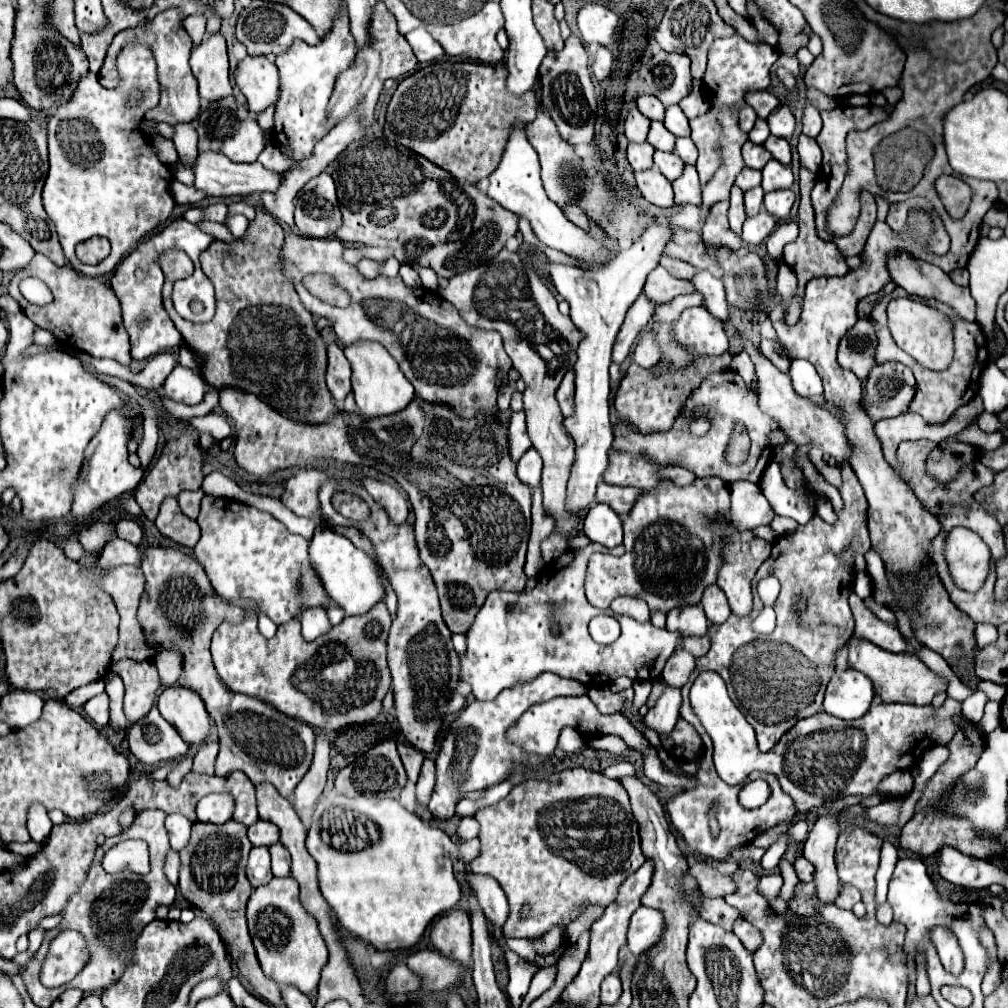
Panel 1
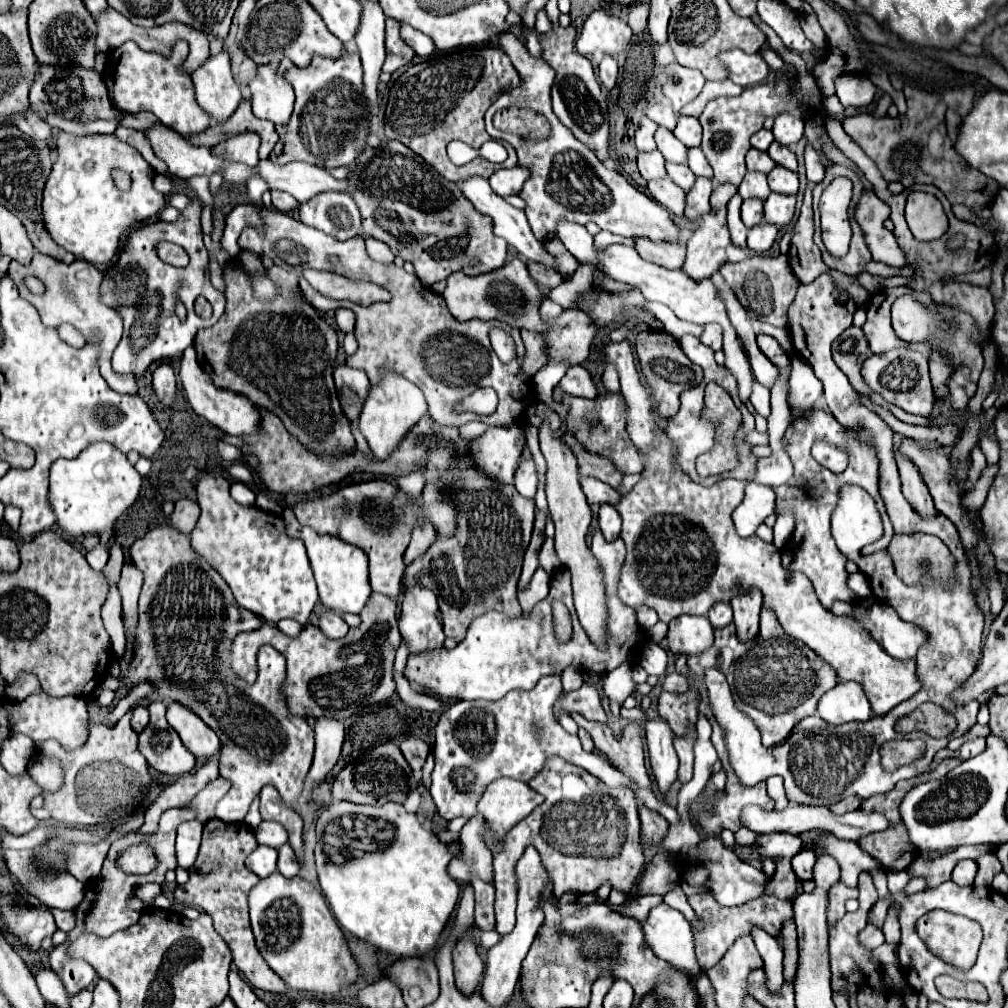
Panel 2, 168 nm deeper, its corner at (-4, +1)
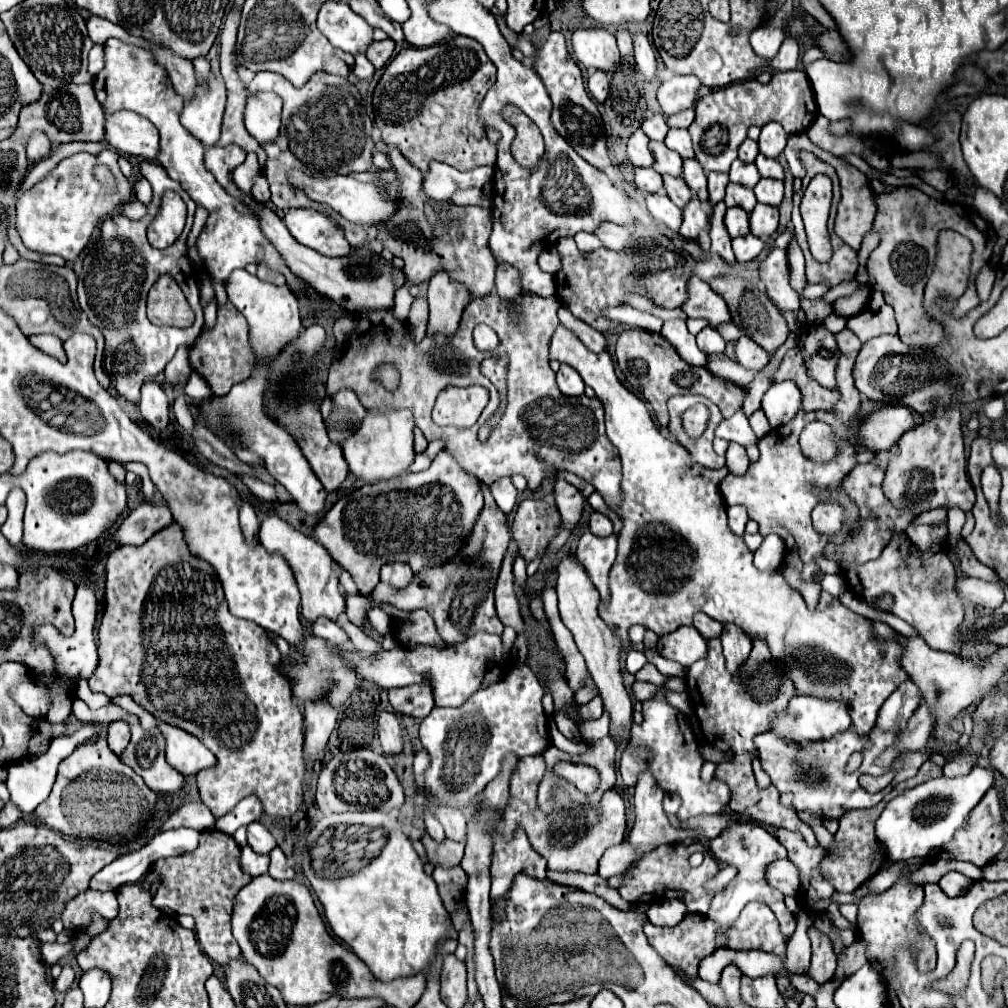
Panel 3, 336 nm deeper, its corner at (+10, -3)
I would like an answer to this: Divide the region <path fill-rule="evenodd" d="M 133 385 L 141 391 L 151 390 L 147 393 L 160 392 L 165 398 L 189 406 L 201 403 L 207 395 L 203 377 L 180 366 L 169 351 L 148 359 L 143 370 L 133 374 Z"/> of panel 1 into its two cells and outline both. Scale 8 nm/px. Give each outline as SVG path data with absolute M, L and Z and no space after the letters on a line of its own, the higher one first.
M160 352L147 360L146 366L139 374L133 374L133 385L141 391L144 391L142 388L147 388L151 390L147 393L157 393L177 364L172 353Z
M179 363L165 379L159 392L165 398L177 403L193 406L201 403L207 395L204 389L204 379Z

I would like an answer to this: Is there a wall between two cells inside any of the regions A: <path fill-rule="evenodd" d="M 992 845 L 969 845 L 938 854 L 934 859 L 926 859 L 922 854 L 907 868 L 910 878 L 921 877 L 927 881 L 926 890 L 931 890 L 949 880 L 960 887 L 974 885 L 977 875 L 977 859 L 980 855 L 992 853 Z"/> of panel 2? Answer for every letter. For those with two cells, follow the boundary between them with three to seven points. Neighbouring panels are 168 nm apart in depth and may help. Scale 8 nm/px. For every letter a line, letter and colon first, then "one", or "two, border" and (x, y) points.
A: two, border (973, 860), (971, 858), (961, 860), (952, 869), (951, 879)

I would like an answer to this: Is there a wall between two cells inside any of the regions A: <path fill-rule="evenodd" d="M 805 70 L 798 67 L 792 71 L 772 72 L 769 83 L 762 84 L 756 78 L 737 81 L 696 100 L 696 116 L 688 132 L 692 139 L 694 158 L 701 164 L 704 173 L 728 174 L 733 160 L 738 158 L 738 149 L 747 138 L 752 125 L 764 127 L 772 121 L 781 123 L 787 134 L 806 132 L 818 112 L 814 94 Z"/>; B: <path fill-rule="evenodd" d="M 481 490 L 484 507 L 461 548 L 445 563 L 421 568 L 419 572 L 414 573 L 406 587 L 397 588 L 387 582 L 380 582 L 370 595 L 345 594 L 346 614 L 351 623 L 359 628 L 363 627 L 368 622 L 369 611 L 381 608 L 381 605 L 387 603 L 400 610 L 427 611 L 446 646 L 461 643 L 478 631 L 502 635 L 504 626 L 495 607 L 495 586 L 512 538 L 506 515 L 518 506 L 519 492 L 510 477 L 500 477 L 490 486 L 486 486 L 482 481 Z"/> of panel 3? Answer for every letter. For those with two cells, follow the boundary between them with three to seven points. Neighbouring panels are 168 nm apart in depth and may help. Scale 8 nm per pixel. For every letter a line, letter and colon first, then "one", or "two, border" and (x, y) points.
A: one
B: two, border (489, 486), (494, 501), (506, 514)

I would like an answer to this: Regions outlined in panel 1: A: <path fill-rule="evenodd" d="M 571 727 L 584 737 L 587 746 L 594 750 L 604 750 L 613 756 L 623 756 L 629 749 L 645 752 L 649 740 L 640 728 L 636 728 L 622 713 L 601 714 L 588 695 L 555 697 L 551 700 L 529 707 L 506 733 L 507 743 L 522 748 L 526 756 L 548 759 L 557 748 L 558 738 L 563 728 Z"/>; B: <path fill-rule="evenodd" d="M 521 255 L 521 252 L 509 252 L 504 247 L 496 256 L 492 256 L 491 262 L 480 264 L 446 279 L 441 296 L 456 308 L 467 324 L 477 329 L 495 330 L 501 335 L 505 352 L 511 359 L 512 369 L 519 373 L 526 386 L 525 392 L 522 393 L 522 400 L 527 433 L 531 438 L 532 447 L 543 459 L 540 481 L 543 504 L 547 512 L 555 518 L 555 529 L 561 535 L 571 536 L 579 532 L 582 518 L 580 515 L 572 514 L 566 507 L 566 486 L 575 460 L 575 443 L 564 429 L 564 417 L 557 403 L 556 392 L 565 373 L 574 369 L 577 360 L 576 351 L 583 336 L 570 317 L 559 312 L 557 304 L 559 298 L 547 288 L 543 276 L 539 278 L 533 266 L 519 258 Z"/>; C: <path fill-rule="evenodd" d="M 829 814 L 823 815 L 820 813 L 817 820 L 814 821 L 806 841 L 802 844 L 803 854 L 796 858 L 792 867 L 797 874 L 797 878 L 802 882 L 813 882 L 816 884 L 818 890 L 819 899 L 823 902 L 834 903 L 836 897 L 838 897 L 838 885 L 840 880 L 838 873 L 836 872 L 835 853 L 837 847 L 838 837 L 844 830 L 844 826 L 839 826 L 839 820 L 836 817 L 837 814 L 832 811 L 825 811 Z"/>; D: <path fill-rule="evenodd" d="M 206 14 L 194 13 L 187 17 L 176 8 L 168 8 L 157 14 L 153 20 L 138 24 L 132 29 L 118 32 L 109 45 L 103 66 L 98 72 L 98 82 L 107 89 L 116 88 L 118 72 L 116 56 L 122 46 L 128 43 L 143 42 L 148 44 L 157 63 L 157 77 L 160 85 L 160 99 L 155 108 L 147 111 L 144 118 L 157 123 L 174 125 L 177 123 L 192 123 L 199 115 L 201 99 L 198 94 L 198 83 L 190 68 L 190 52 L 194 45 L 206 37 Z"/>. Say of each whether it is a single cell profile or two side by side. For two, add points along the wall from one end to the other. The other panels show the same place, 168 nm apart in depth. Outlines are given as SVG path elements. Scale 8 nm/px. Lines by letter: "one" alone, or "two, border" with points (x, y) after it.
A: two, border (587, 742), (594, 736), (616, 734), (629, 748)
B: one
C: two, border (802, 854), (814, 868), (812, 881)
D: two, border (186, 17), (182, 21), (182, 25), (194, 44)

